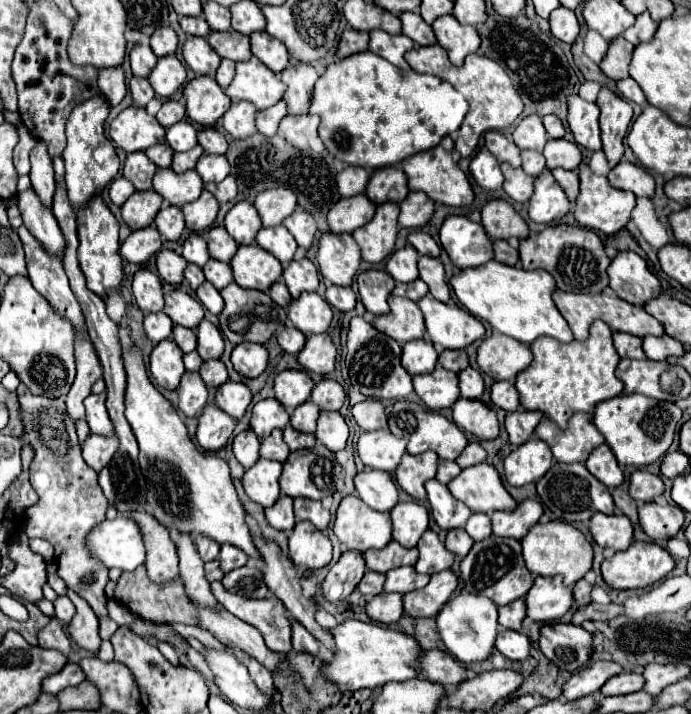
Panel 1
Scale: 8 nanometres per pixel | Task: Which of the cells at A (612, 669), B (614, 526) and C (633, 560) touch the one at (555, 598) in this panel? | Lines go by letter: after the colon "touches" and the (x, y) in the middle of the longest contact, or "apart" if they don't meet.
A: apart
B: apart
C: apart

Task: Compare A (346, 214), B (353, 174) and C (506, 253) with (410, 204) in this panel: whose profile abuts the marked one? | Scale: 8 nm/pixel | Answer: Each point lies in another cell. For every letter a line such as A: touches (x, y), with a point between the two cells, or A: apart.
A: apart
B: apart
C: apart

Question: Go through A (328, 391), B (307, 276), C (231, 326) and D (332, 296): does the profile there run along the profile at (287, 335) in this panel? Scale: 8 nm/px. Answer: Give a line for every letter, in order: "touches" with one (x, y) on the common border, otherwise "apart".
A: apart
B: apart
C: touches (281, 327)
D: apart

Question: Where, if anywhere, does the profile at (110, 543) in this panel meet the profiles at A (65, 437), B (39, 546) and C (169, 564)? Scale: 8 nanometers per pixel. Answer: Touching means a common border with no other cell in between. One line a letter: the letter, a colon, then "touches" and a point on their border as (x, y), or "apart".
A: touches (90, 552)
B: apart
C: touches (142, 536)

